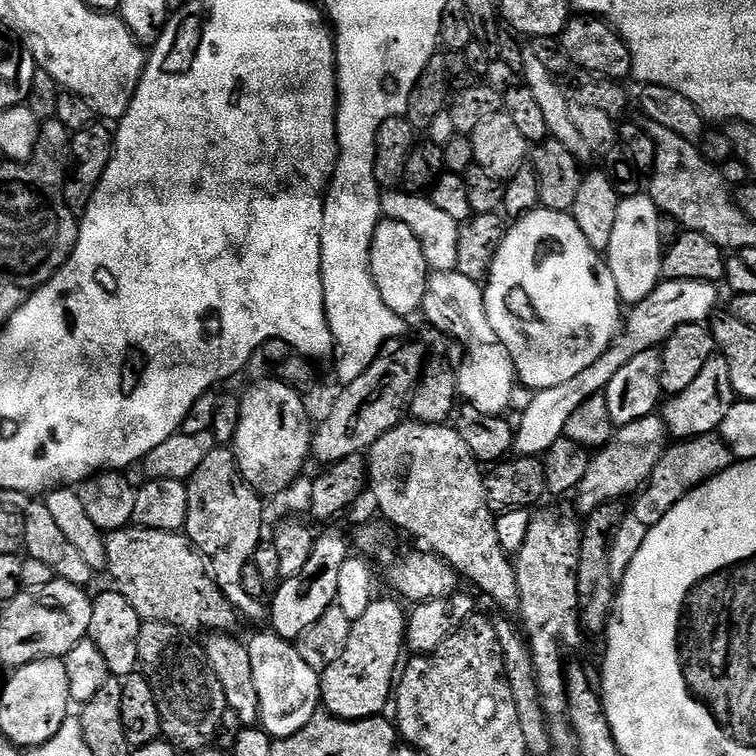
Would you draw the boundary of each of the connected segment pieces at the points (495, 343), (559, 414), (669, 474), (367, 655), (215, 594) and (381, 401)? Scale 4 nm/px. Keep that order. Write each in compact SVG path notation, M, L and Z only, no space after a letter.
M432 272L426 286L422 316L464 347L464 365L461 363L456 373L458 393L463 403L474 406L474 410L482 410L482 414L504 416L510 409L518 377L506 346L496 339L490 326L483 287L461 272Z
M680 279L660 281L655 290L642 302L633 305L625 317L623 326L613 338L602 357L593 365L586 367L575 378L562 382L559 386L536 391L530 406L521 411L520 422L516 424L513 435L513 451L519 456L541 457L550 446L564 434L567 419L578 407L594 394L603 392L614 375L630 362L631 358L646 349L663 345L668 336L678 326L699 324L707 321L718 300L718 288L704 280Z
M719 435L695 436L693 440L673 443L664 453L664 457L654 466L648 483L635 497L636 505L630 508L631 515L638 518L648 529L654 527L683 496L690 494L700 484L722 474L734 463L734 457L727 444Z
M380 598L373 599L370 606L366 606L366 611L363 612L362 618L358 618L352 622L352 629L350 630L350 638L346 642L346 646L342 650L342 654L338 658L338 662L334 662L331 666L323 669L322 675L320 677L320 698L323 707L328 711L331 716L336 717L337 720L365 720L367 716L378 716L381 715L385 710L384 707L389 707L390 701L394 696L394 685L398 680L398 669L401 667L402 659L400 660L400 655L405 655L406 645L404 643L404 635L408 629L408 616L406 615L406 608L404 612L405 605L401 603L399 599L391 598L392 600L380 600Z
M129 526L117 532L107 533L104 545L108 551L107 575L112 575L115 591L121 592L134 606L141 621L157 620L170 626L178 626L189 634L228 634L233 631L238 613L234 605L222 594L218 582L214 578L214 570L210 562L199 552L183 531L167 532L166 530L150 530Z
M393 342L381 351L376 361L354 382L344 384L341 387L340 397L332 404L328 417L321 424L317 423L312 437L311 455L321 460L321 465L327 466L342 462L342 458L350 458L367 453L368 449L382 438L391 428L396 428L405 419L409 411L410 401L413 398L413 391L420 382L421 375L426 363L425 353L420 353L412 344L400 344Z

